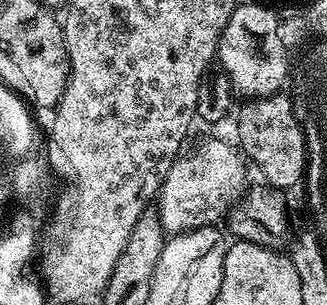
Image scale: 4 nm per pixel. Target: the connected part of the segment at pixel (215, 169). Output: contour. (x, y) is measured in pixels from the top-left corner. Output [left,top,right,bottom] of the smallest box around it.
[155,141,241,235]

